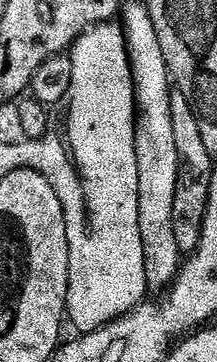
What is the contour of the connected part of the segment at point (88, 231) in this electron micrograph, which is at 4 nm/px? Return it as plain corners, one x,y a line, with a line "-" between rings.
118,23
93,25
85,33
78,36
78,40
70,46
68,56
71,61
71,86
67,93
70,96
70,137
65,141
68,157
78,157
78,169
82,169
82,177
78,177
78,185
62,185
62,198
60,203
64,207
64,223
68,231
68,247
70,248
70,282
68,283
68,299
66,300
66,317
78,328
79,334
91,333
104,328
111,321
116,321
126,313
132,312
137,305
147,300
148,286
146,283
146,268
144,267
144,245
140,239
140,199
138,191
140,183
138,168
136,167
136,127
134,119
134,80
130,70
130,60
126,51
126,37
122,34
122,26

